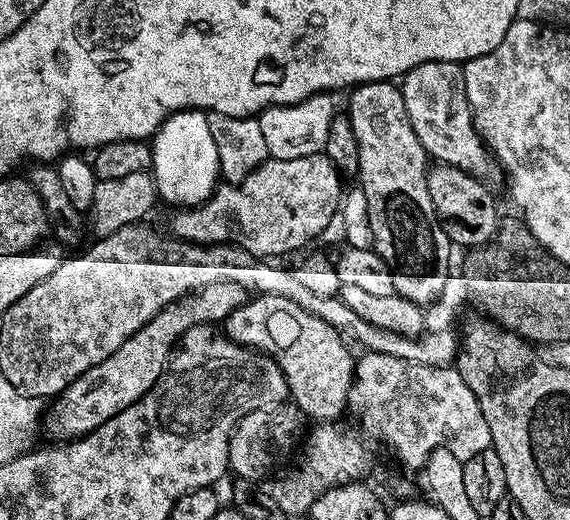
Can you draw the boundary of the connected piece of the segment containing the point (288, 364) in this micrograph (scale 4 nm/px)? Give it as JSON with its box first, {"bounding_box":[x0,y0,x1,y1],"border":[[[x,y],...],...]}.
{"bounding_box":[225,294,356,422],"border":[[[259,294],[229,313],[225,319],[225,326],[227,339],[235,344],[244,344],[246,348],[256,349],[279,363],[287,379],[290,399],[302,410],[304,417],[311,419],[312,416],[312,421],[315,422],[335,422],[340,419],[338,416],[343,411],[348,411],[351,384],[355,381],[356,357],[351,356],[350,350],[347,349],[348,341],[337,329],[329,326],[329,322],[323,322],[321,318],[309,314],[309,310],[297,306],[297,302],[289,298]]]}

